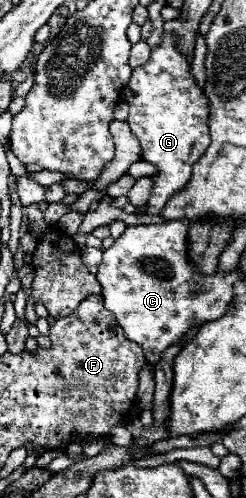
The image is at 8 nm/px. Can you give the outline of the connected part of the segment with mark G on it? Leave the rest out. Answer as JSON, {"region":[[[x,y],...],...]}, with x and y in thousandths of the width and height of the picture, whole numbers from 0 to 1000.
{"region":[[[675,64],[659,84],[618,96],[610,120],[585,133],[545,137],[520,165],[545,185],[545,193],[520,197],[528,261],[569,281],[577,321],[642,337],[602,402],[602,434],[659,430],[675,406],[764,369],[789,325],[837,305],[858,287],[846,265],[854,209],[780,149],[772,120],[724,100],[724,80],[724,68]]]}

